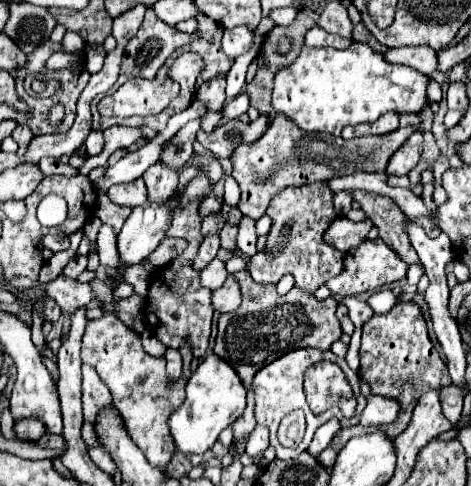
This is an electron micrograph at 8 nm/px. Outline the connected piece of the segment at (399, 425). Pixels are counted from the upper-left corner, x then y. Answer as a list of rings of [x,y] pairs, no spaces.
[[[399,302],[389,314],[373,314],[373,318],[363,324],[359,354],[361,354],[359,376],[369,382],[371,392],[397,398],[403,408],[403,414],[397,422],[377,428],[363,428],[365,432],[383,430],[395,438],[407,428],[413,404],[419,400],[423,392],[451,384],[445,362],[439,358],[439,352],[435,350],[429,338],[423,312],[415,302]]]

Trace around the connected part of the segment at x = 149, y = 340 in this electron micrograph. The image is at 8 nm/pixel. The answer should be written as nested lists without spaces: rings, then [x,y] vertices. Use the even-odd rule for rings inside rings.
[[[145,330],[140,334],[143,349],[145,352],[151,352],[151,356],[163,356],[167,346],[151,332],[151,330]]]

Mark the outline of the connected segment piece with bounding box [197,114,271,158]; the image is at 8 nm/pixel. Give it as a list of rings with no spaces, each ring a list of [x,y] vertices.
[[[261,114],[253,122],[243,122],[243,120],[229,120],[221,126],[217,126],[211,134],[205,134],[203,130],[197,134],[197,140],[211,150],[219,158],[229,158],[233,154],[233,148],[239,144],[251,144],[259,140],[265,130],[269,128],[271,118],[267,114]]]

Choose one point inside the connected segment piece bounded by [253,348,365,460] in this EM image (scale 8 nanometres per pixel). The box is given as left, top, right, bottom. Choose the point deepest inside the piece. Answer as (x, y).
(278, 387)

